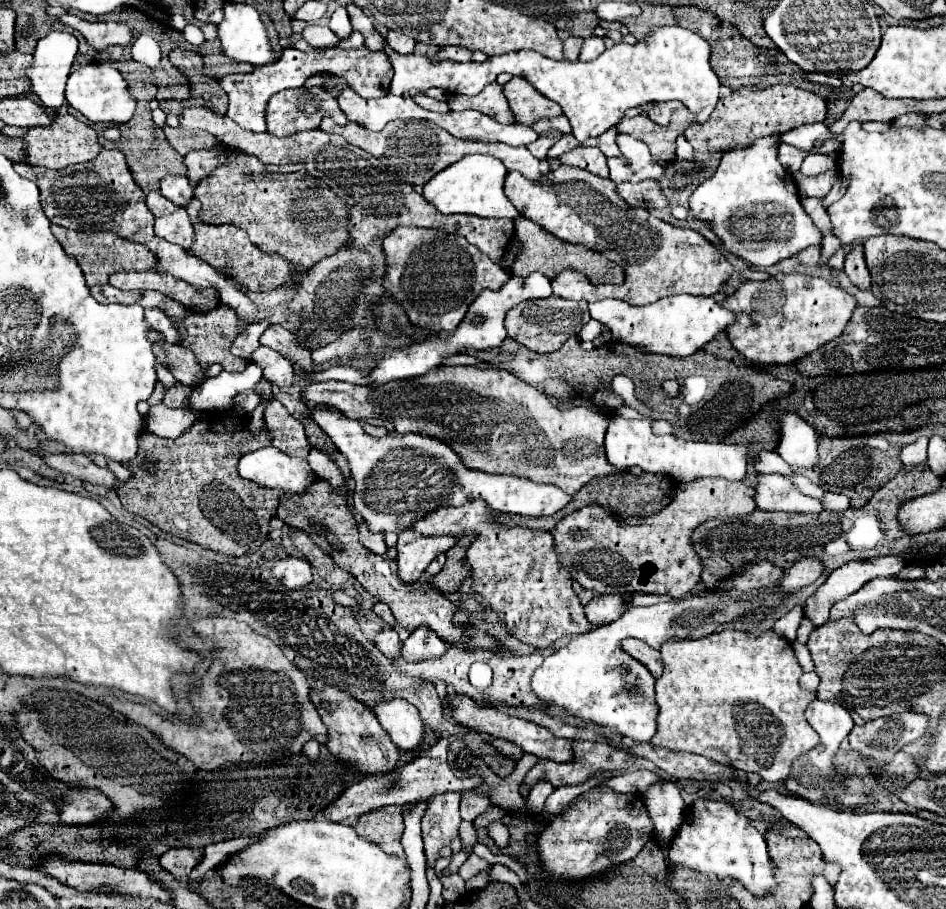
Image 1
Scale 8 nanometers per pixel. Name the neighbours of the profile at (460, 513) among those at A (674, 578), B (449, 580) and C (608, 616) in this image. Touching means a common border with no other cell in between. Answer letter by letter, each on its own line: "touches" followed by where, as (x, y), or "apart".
A: touches (559, 556)
B: touches (465, 550)
C: touches (585, 616)

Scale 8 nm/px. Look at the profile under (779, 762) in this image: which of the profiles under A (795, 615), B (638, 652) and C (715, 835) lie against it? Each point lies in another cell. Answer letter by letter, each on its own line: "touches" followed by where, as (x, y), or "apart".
A: touches (780, 636)
B: touches (663, 665)
C: apart

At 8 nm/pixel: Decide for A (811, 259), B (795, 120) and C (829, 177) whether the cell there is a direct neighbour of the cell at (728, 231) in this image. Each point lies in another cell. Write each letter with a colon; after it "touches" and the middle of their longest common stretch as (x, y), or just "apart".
A: touches (806, 248)
B: touches (751, 142)
C: touches (795, 185)

